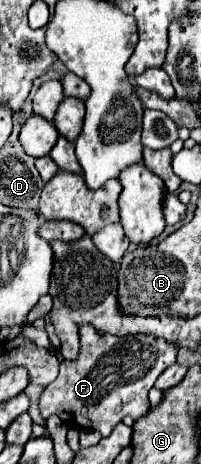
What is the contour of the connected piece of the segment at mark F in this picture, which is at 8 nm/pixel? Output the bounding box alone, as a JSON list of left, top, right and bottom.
[40,325,176,437]

